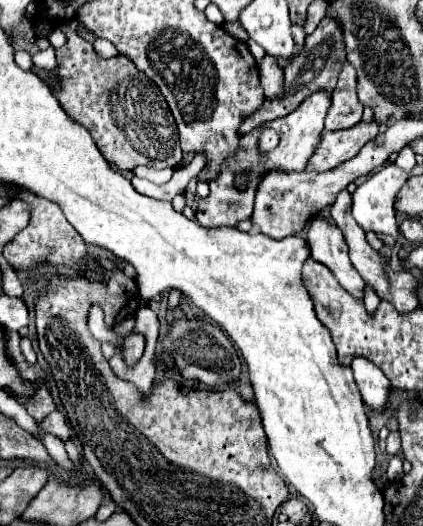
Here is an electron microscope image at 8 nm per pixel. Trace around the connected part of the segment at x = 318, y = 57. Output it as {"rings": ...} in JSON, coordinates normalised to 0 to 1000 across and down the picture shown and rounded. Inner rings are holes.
{"rings":[[[761,36],[757,48],[742,55],[742,63],[723,70],[714,97],[671,124],[671,188],[667,184],[629,188],[624,200],[605,215],[596,215],[596,222],[586,222],[586,230],[577,230],[577,238],[567,238],[567,257],[582,257],[586,249],[596,249],[600,241],[610,241],[629,230],[662,226],[662,222],[690,215],[723,184],[733,184],[738,177],[747,177],[757,169],[766,169],[771,177],[785,177],[813,116],[818,116],[818,105],[813,105],[813,74],[809,74],[804,48],[794,40]]]}

